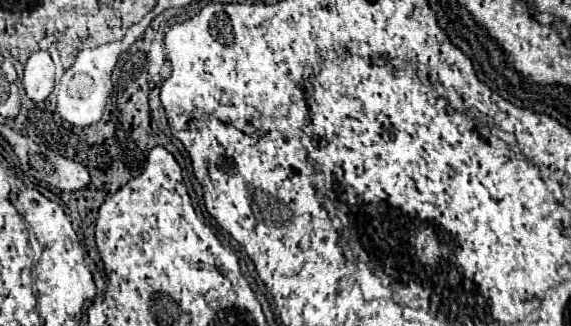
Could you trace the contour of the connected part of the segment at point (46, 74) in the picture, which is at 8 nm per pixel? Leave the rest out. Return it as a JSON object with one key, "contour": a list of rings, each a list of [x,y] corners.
{"contour":[[[46,50],[34,52],[28,62],[24,64],[24,78],[22,86],[28,94],[30,100],[34,102],[44,102],[48,96],[32,96],[32,94],[50,94],[54,82],[54,62]]]}

